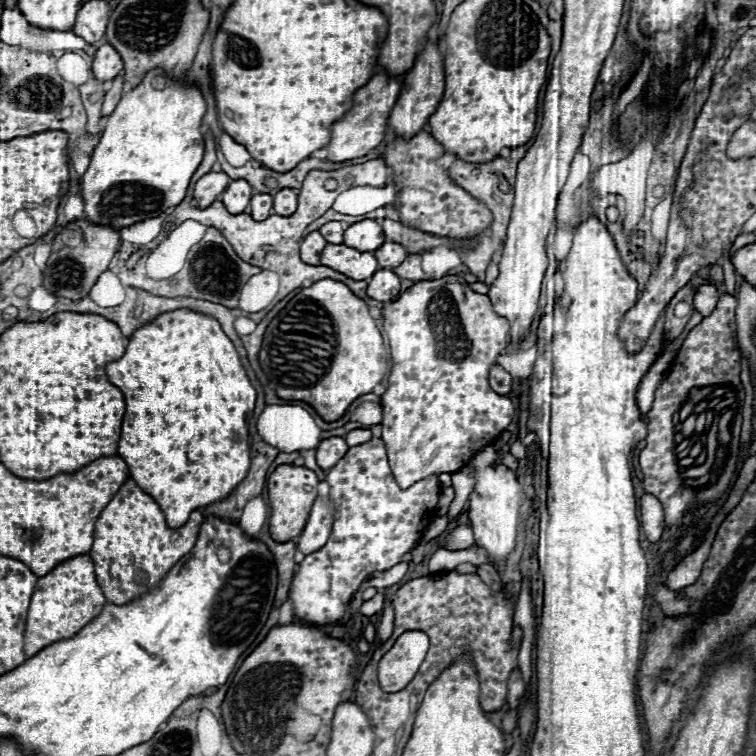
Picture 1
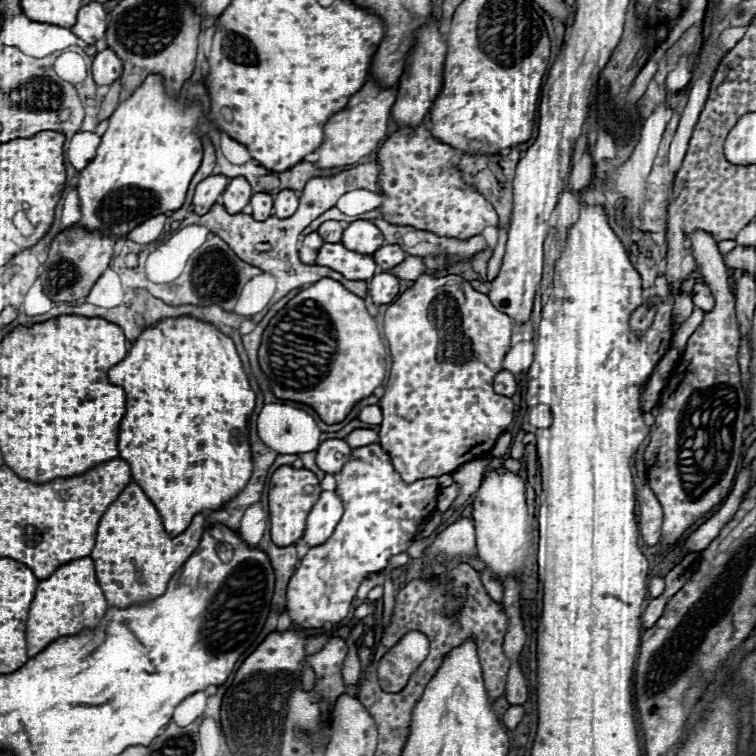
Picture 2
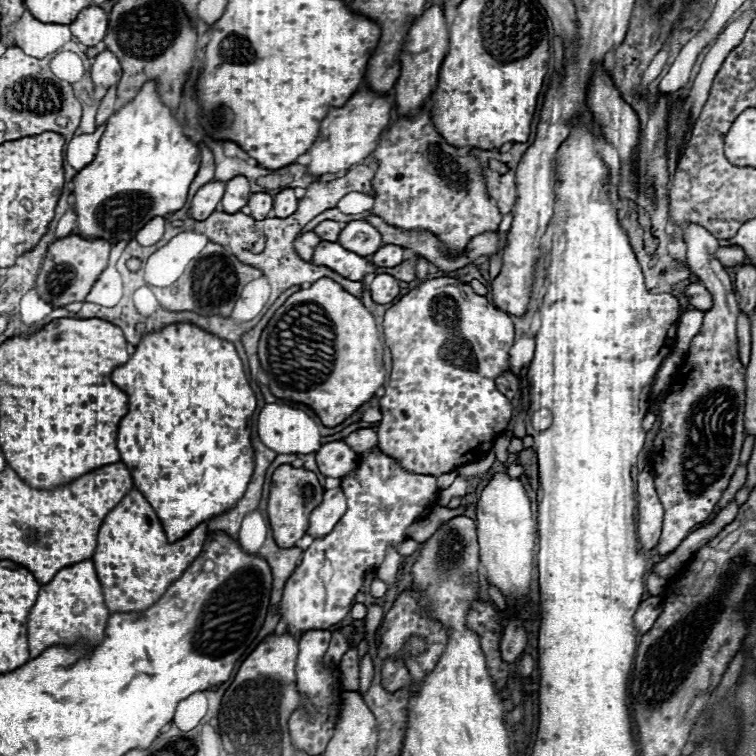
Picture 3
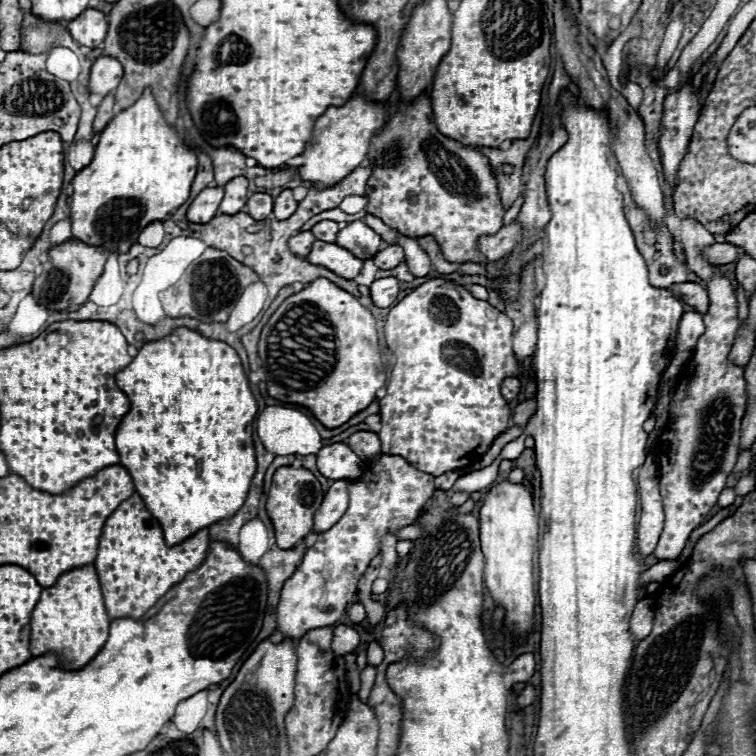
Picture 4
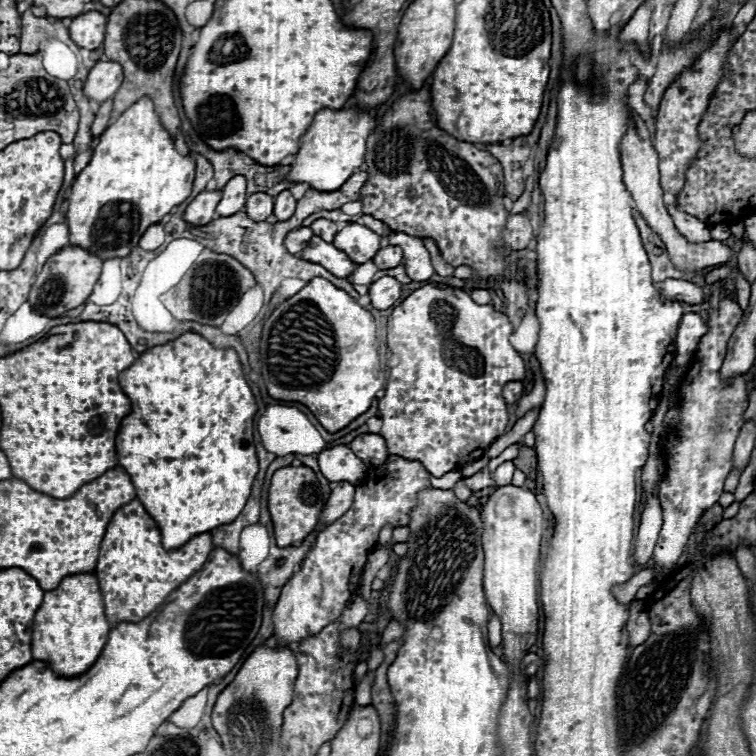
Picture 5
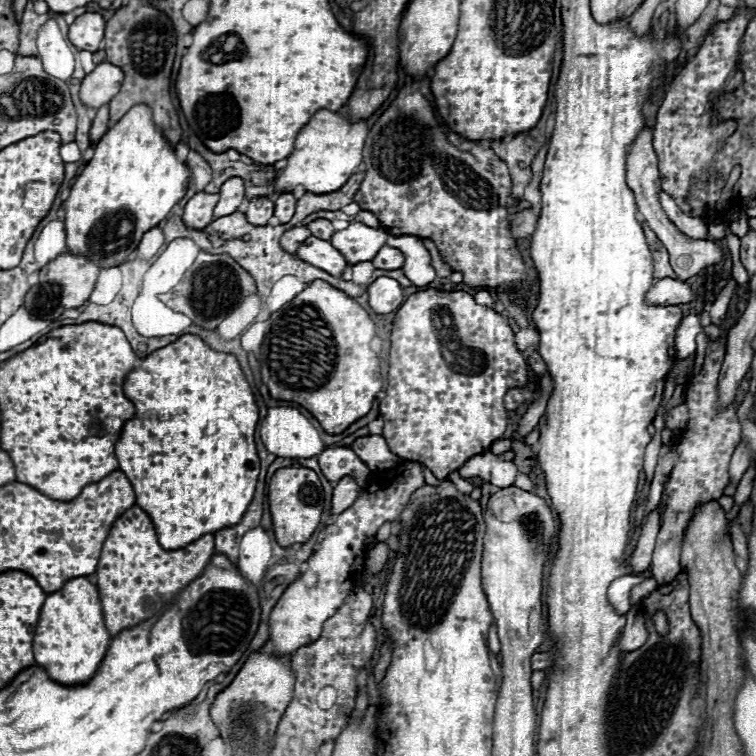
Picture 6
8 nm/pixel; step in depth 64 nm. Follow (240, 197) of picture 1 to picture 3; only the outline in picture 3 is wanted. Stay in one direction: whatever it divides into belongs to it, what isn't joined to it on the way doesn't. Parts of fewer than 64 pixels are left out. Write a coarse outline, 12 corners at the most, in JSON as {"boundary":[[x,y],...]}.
{"boundary":[[244,176],[226,182],[222,210],[240,212],[248,204],[250,184]]}

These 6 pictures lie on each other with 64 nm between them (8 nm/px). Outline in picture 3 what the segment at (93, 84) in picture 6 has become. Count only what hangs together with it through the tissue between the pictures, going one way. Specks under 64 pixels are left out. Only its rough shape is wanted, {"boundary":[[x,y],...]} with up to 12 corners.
{"boundary":[[104,50],[92,64],[94,88],[116,86],[122,68]]}

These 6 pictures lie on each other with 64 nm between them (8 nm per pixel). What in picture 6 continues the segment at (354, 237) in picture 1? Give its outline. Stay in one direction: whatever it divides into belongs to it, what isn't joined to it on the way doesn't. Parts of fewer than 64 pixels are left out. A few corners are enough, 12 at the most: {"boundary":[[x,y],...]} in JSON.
{"boundary":[[360,222],[334,232],[350,266],[370,262],[388,232]]}

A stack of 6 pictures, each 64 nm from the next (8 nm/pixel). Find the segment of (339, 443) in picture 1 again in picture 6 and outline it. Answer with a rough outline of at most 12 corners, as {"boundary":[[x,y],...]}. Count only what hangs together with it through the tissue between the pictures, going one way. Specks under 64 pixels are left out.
{"boundary":[[326,448],[318,456],[330,482],[356,474],[368,480],[368,466],[350,448]]}

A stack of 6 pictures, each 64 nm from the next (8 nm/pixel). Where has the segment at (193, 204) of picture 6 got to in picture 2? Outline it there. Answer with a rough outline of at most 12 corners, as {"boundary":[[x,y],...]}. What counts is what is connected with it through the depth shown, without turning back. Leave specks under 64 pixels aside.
{"boundary":[[208,176],[196,186],[194,212],[206,214],[228,186],[226,176]]}

